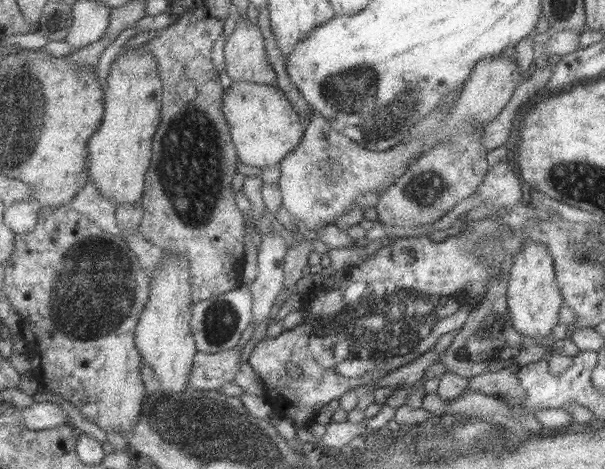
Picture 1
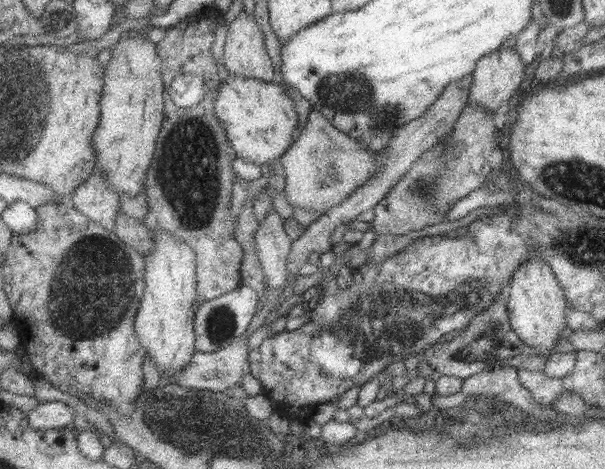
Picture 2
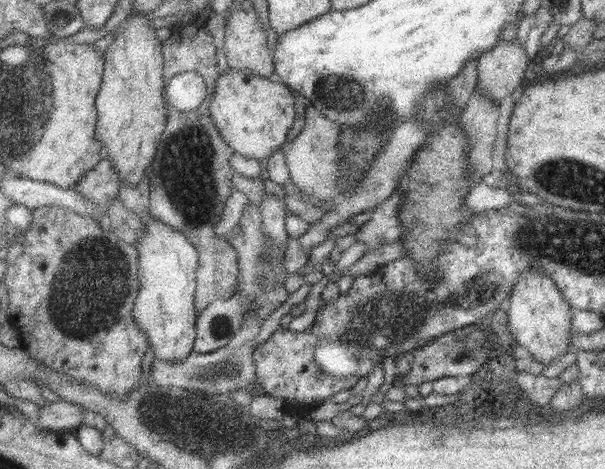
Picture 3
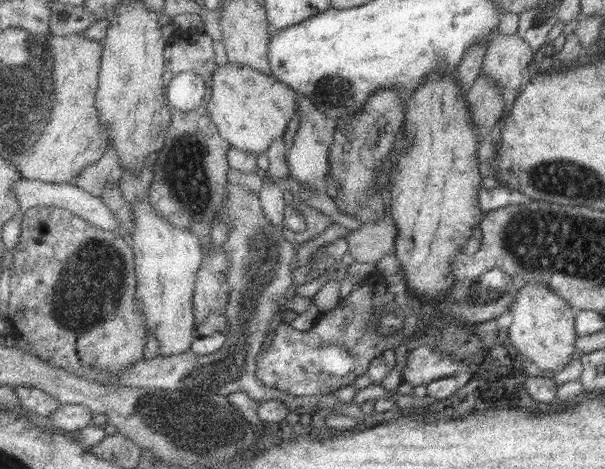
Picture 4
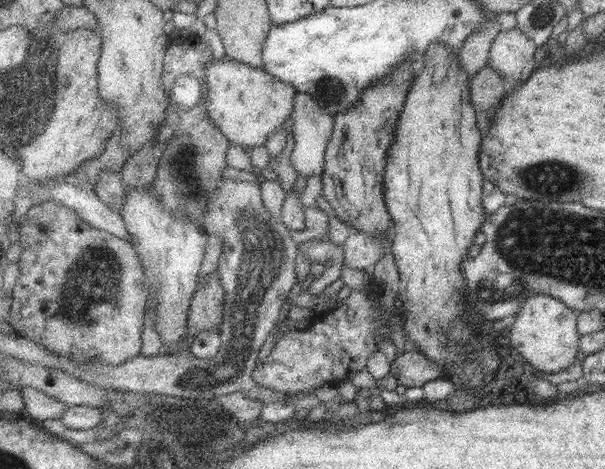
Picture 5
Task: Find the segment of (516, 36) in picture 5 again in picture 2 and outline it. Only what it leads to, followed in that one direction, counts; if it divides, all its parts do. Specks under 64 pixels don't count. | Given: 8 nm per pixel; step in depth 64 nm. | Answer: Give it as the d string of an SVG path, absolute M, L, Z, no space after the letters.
M499 47L495 52L489 52L481 56L475 63L475 68L471 72L473 81L469 85L469 95L467 95L467 104L479 106L487 110L489 114L494 114L502 103L513 102L515 94L519 92L519 84L523 80L523 71L525 66L519 58L519 54L511 48Z

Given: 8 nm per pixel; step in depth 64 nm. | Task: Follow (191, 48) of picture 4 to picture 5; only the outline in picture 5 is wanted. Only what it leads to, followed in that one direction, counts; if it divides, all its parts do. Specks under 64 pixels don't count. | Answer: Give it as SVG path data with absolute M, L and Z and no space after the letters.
M185 37L181 44L170 46L164 60L164 85L170 91L175 81L183 75L193 75L201 81L206 80L206 68L215 60L211 44L202 37Z

